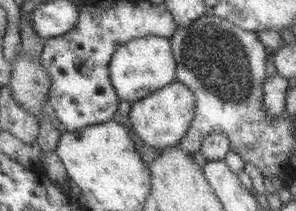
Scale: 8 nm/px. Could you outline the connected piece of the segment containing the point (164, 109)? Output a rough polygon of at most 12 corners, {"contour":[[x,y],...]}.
{"contour":[[172,81],[131,103],[127,118],[145,146],[179,144],[192,91]]}

